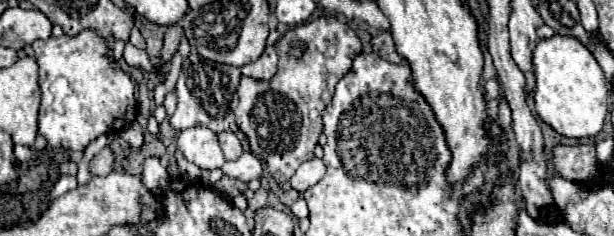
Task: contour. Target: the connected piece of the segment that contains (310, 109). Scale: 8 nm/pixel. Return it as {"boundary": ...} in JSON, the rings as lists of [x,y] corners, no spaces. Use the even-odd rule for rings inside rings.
{"boundary":[[[318,17],[314,21],[288,29],[284,37],[276,41],[276,51],[280,55],[278,73],[270,81],[254,81],[252,77],[240,79],[236,91],[240,103],[234,109],[234,115],[236,115],[236,125],[248,137],[250,151],[266,161],[270,175],[278,185],[282,185],[290,181],[290,177],[304,161],[314,159],[314,147],[318,145],[320,133],[324,131],[322,113],[326,109],[326,103],[334,95],[334,85],[352,69],[352,61],[362,51],[362,43],[358,35],[336,17]],[[290,41],[302,41],[306,45],[306,53],[302,53],[302,57],[290,57]]]}

